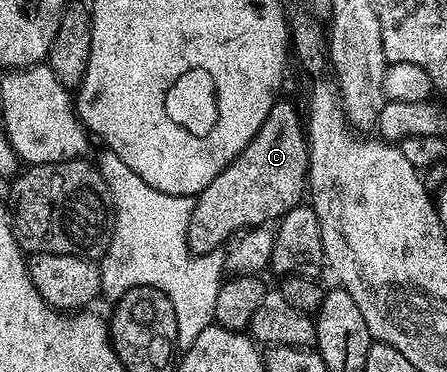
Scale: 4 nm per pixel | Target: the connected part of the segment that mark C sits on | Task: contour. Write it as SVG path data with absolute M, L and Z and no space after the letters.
M277 100L272 105L270 116L266 116L254 140L250 140L240 155L222 172L218 172L214 180L210 180L203 192L195 195L188 229L188 246L193 254L209 254L211 250L220 250L229 239L239 235L245 228L271 223L271 218L279 220L290 212L290 208L301 205L303 198L300 197L303 194L305 197L308 186L308 135L301 111L299 114L290 103L284 101Z

